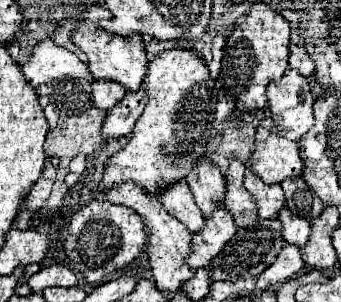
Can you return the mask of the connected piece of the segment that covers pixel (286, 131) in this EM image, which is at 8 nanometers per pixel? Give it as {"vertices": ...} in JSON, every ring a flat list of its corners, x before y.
{"vertices":[[288,68,278,82,268,84,268,108,274,120,272,132,288,140,300,140,314,126,312,104,314,96,308,80]]}

